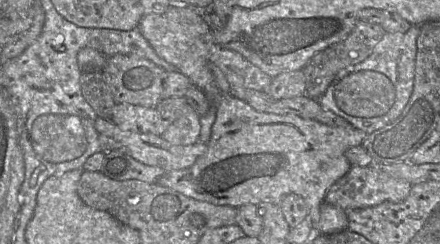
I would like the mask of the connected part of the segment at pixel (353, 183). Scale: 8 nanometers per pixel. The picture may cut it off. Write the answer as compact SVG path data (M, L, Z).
M352 165L327 191L324 202L346 209L362 209L382 202L398 203L409 194L411 184L394 178L376 166Z

